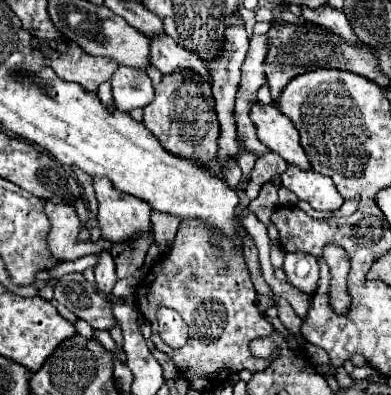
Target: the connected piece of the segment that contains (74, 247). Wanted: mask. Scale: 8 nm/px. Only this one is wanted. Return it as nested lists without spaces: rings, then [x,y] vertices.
[[[46,202],[44,212],[52,224],[48,232],[48,250],[58,260],[76,260],[86,254],[94,254],[88,244],[78,242],[80,220],[74,208]]]

